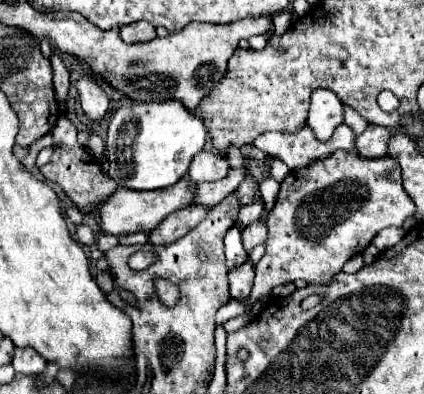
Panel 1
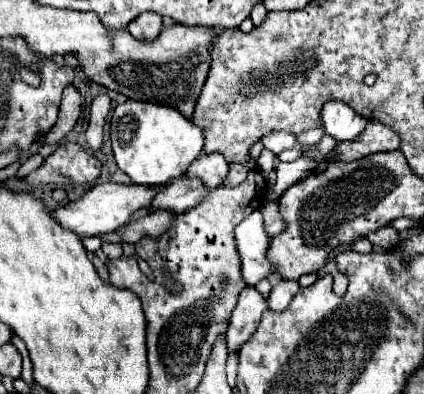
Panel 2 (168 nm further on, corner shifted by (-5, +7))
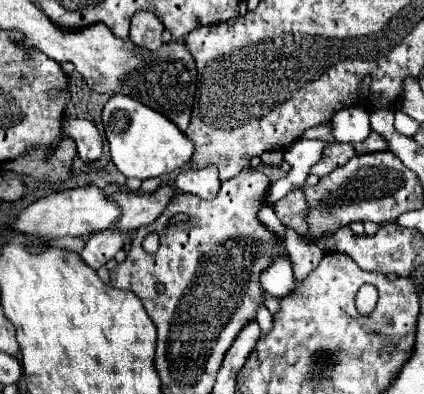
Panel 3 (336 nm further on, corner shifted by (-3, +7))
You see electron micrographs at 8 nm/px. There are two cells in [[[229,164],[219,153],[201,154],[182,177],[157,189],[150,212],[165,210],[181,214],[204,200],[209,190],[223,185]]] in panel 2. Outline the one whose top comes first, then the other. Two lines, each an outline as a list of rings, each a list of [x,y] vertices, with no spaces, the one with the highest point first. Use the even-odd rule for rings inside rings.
[[[219,153],[201,154],[190,164],[185,177],[200,179],[208,190],[223,185],[226,174],[229,173],[229,164],[226,158]]]
[[[182,175],[157,189],[149,210],[150,212],[165,210],[181,214],[198,205],[208,193],[209,190],[200,179]]]

